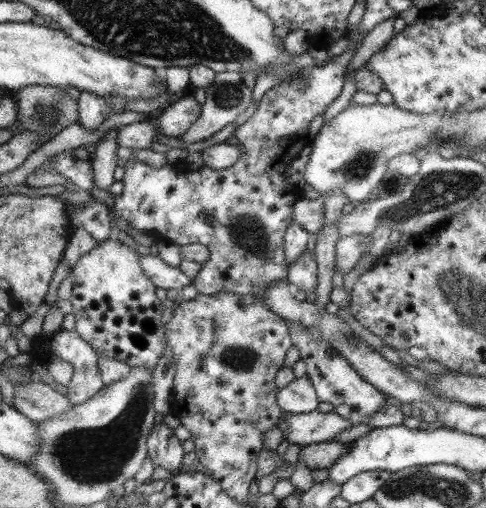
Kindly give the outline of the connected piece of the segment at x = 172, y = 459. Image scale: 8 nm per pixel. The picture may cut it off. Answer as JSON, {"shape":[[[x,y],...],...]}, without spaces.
{"shape":[[[164,423],[154,425],[154,431],[150,433],[148,441],[148,459],[152,459],[152,467],[162,467],[164,471],[174,473],[180,465],[182,455],[184,453],[180,441],[176,441],[170,427],[166,427]]]}

